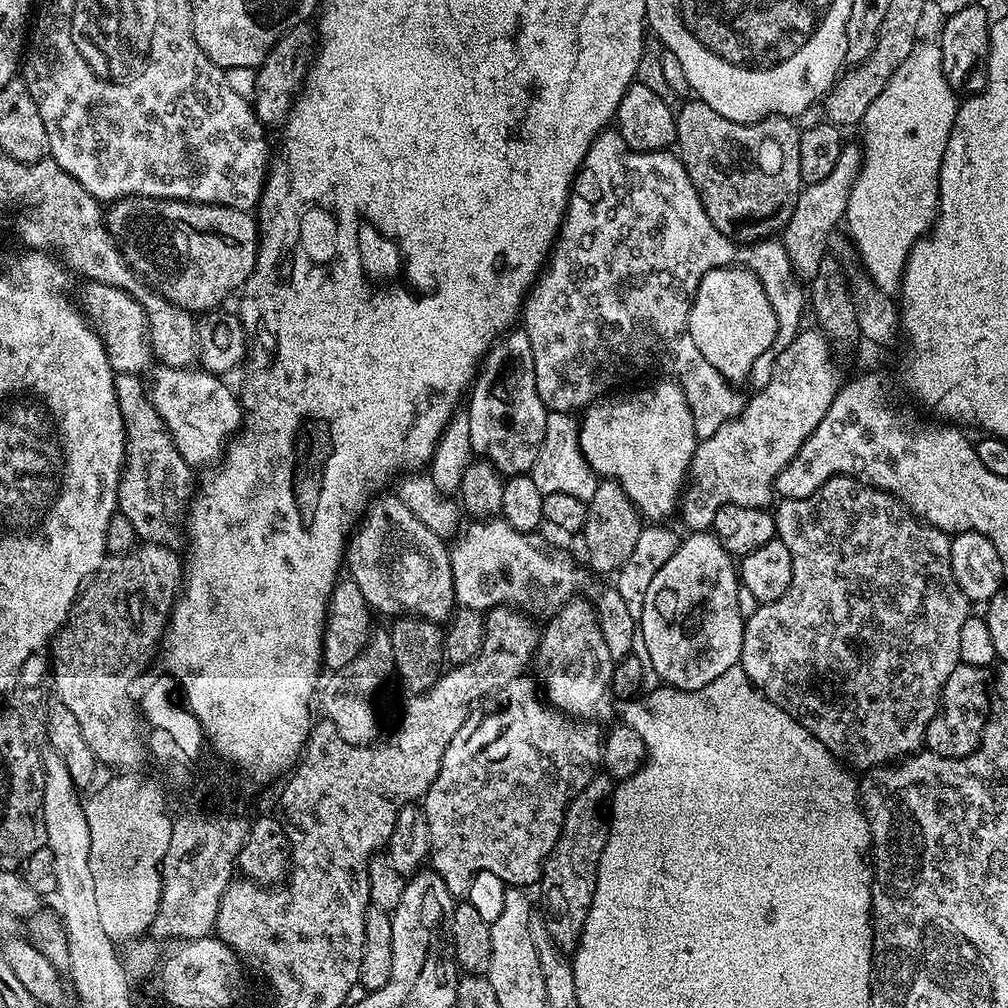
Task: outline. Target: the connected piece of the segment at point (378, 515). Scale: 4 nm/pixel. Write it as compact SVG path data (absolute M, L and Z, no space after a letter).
M395 494L381 495L369 503L366 515L359 521L348 541L346 572L358 586L358 590L362 590L368 607L372 610L381 608L384 612L400 612L405 608L409 617L444 622L457 607L449 545L412 516Z

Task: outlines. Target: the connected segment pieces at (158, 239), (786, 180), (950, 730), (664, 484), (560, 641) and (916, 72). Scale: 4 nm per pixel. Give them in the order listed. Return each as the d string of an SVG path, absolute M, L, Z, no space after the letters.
M125 196L119 200L111 201L106 208L106 223L108 232L116 239L116 245L120 247L120 253L126 258L126 262L143 278L153 290L162 294L174 306L182 306L193 314L203 314L221 307L220 304L232 291L243 289L245 282L256 265L256 250L258 247L258 224L252 212L243 212L237 208L227 208L221 204L194 204L191 200L155 200L152 196Z
M698 98L684 103L675 113L675 147L710 222L740 246L783 233L802 187L798 166L801 129L796 128L797 121L767 116L757 124L739 124L722 118L718 110L710 110Z
M959 664L951 672L950 678L946 678L940 710L927 730L925 738L927 751L951 760L966 758L976 751L980 747L980 739L984 736L984 727L988 725L993 688L988 668Z
M663 379L653 388L644 388L633 396L621 400L604 398L583 409L579 417L580 449L597 477L615 480L630 498L641 517L648 522L664 522L668 515L677 511L684 485L688 479L688 467L696 453L694 418L686 394L671 379Z
M580 599L569 600L545 623L549 624L540 632L540 646L534 657L534 672L536 668L535 679L547 703L557 712L573 718L592 718L603 706L604 699L609 699L614 661L610 649L606 647L606 638L602 638L595 607L589 601L587 604Z
M918 42L910 50L910 58L898 66L894 78L886 82L886 90L870 102L862 121L862 163L860 173L850 190L844 220L848 232L856 243L856 252L864 263L867 279L883 292L896 294L904 281L904 267L908 255L919 240L929 235L936 223L936 211L940 208L940 171L946 144L956 125L957 93L952 91L950 82L942 70L942 50L936 42Z

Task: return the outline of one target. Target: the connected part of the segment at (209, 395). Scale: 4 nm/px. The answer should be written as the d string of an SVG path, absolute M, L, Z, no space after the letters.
M160 366L157 369L152 376L152 384L150 380L152 405L171 434L174 446L178 446L182 458L190 466L215 465L225 451L226 437L235 433L242 424L242 404L237 393L235 396L223 384L225 381L211 372L193 370L191 367Z

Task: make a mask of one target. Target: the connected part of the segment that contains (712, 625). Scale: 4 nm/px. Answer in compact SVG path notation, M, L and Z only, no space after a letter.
M711 531L692 532L679 541L679 548L654 576L642 603L638 636L649 651L658 678L667 687L683 692L702 690L730 666L740 663L744 641L744 618L738 610L738 592L742 587L733 557L719 544Z

